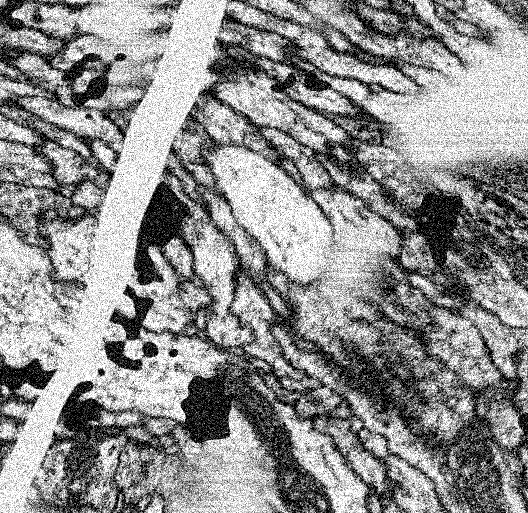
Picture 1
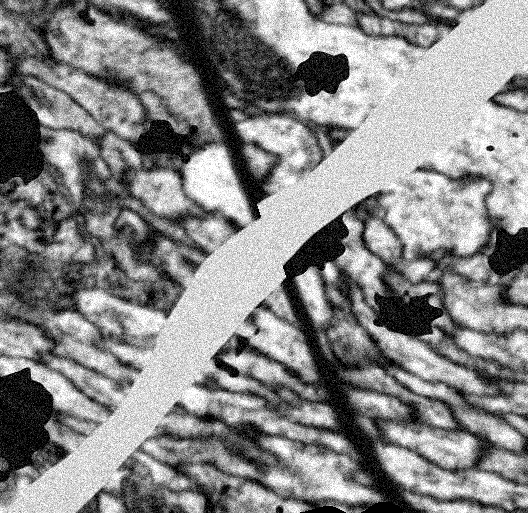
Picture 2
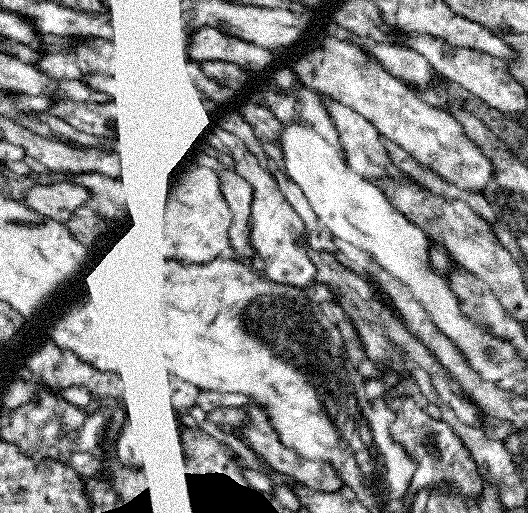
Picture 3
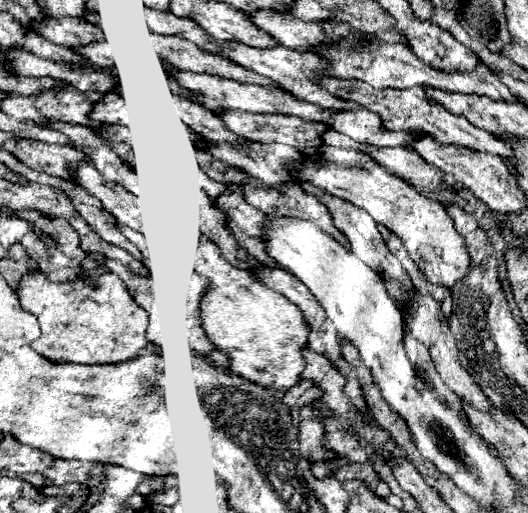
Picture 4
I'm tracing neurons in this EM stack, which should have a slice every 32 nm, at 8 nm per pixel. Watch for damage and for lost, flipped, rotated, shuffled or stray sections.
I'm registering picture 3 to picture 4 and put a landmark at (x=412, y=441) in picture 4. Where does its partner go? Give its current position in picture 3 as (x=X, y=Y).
(x=458, y=361)

